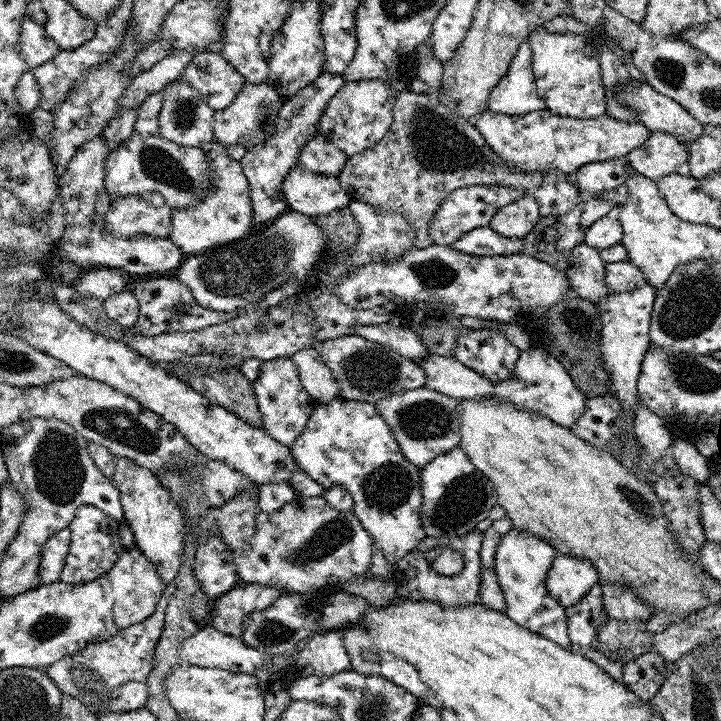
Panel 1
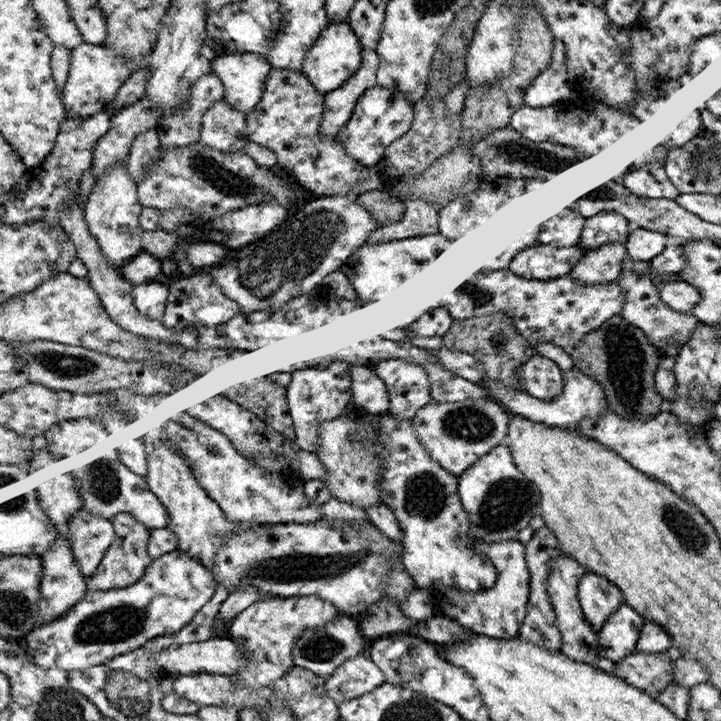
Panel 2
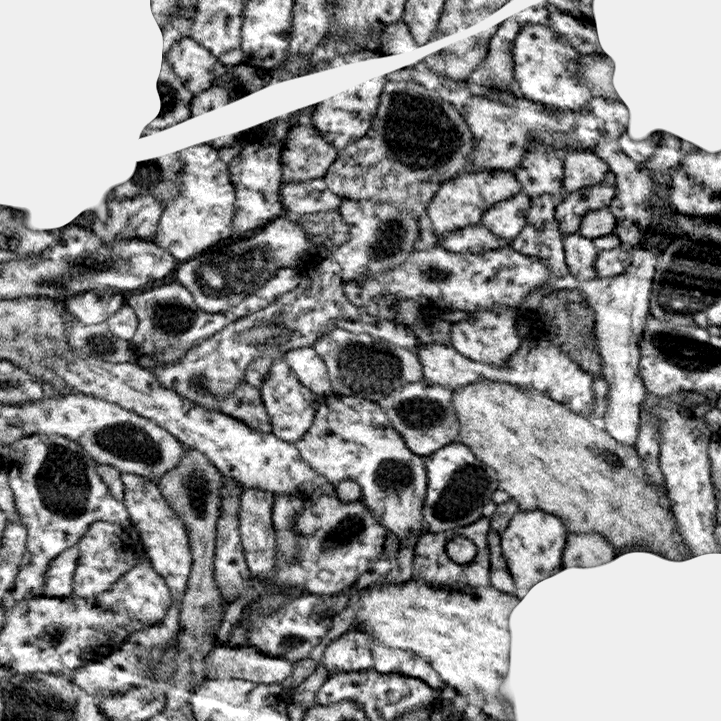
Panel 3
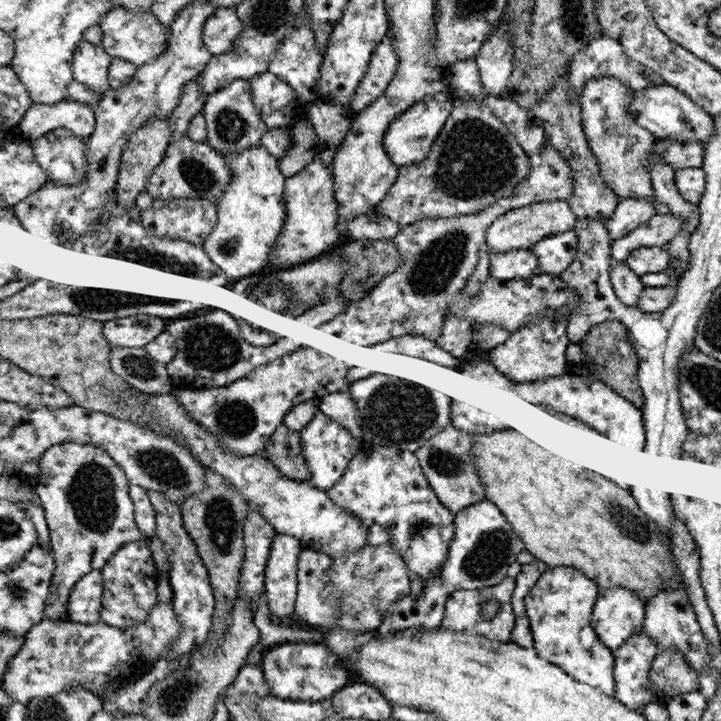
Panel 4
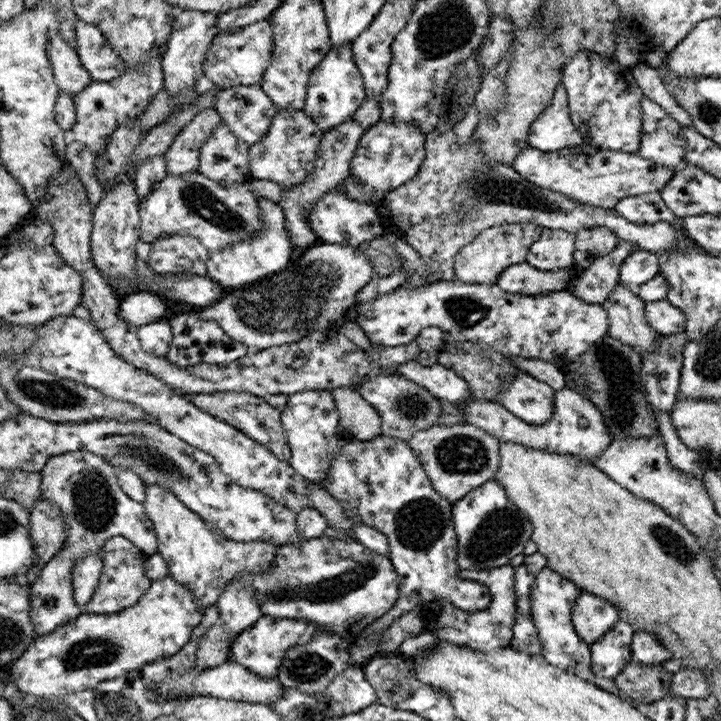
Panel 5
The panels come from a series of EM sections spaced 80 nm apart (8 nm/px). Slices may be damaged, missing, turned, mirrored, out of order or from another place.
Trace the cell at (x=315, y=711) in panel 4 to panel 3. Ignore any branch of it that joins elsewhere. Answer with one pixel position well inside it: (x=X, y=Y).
(x=251, y=664)

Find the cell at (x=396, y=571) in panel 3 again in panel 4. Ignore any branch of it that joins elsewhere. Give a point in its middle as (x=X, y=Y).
(x=485, y=545)

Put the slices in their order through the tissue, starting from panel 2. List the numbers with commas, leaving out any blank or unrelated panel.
2, 5, 1, 3, 4

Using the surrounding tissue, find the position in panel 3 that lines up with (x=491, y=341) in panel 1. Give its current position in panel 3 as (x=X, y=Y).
(x=489, y=337)

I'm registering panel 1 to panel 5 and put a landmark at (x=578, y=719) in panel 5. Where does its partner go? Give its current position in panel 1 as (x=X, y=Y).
(x=546, y=683)

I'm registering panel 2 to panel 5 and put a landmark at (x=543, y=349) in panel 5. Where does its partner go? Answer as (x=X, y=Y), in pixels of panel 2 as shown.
(x=552, y=326)

